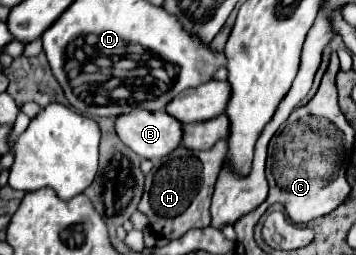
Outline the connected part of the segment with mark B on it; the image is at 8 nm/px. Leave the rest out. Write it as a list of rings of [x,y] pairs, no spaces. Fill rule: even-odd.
[[[131,111],[115,119],[115,133],[139,157],[159,159],[181,145],[183,125],[165,111]]]

